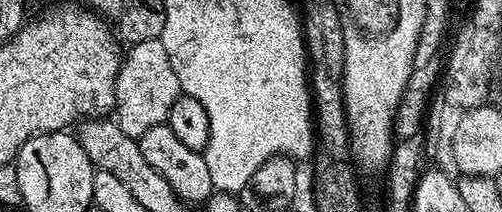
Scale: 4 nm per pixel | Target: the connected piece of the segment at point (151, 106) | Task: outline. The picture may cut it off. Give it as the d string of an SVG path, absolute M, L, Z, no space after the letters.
M147 40L131 45L120 61L120 73L116 79L116 125L128 136L139 137L150 126L165 123L168 108L181 96L180 83L168 61L168 55L159 40Z

